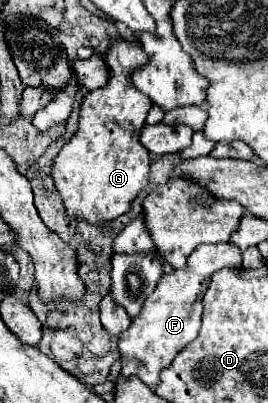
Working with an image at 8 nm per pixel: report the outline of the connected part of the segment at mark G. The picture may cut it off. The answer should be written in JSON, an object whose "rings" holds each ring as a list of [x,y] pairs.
{"rings":[[[112,38],[112,46],[104,54],[108,66],[108,84],[86,94],[78,132],[60,150],[52,176],[62,194],[66,212],[74,218],[84,218],[90,224],[104,224],[130,210],[132,200],[146,188],[150,174],[150,152],[140,144],[138,136],[152,102],[132,84],[132,72],[148,62],[138,38]]]}

